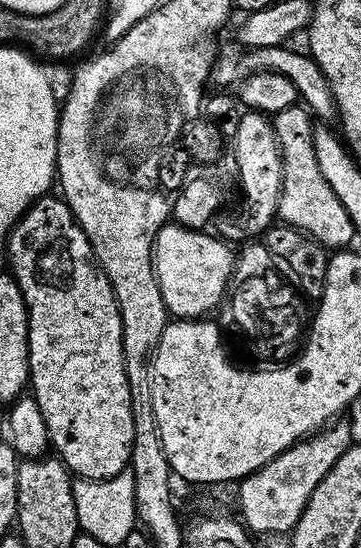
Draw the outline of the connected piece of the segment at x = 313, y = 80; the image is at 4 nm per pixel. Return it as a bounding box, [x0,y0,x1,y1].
[210,45,337,120]

